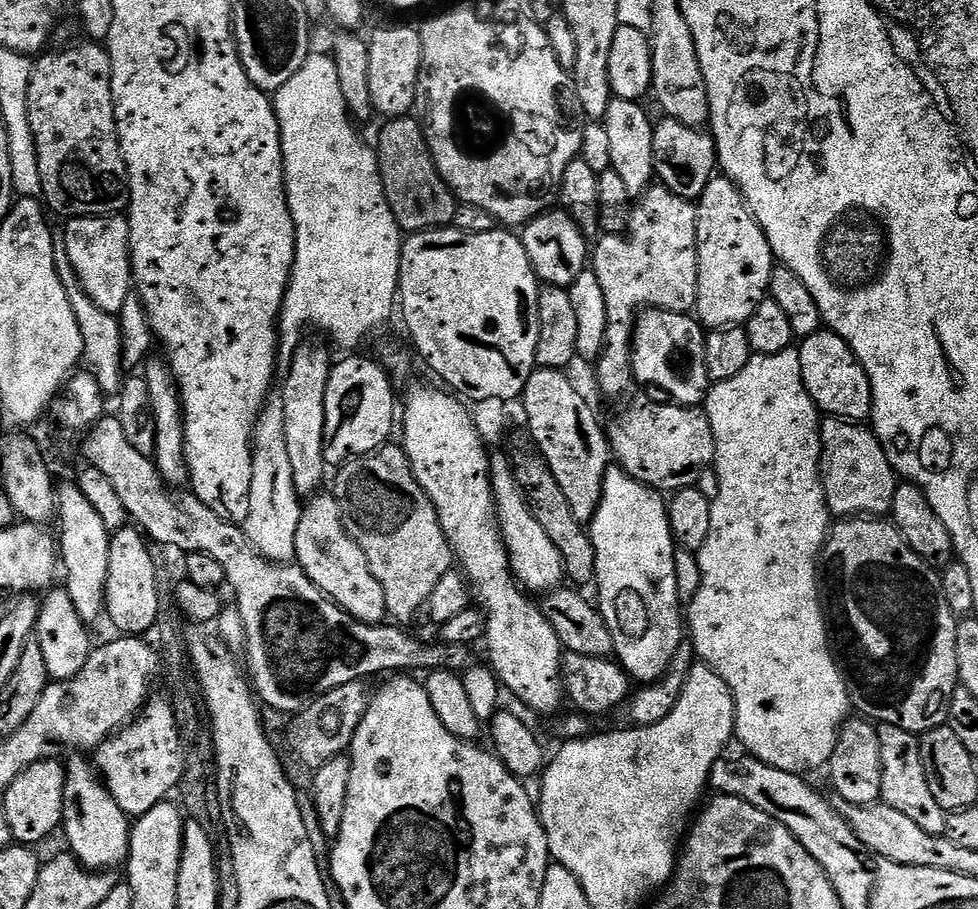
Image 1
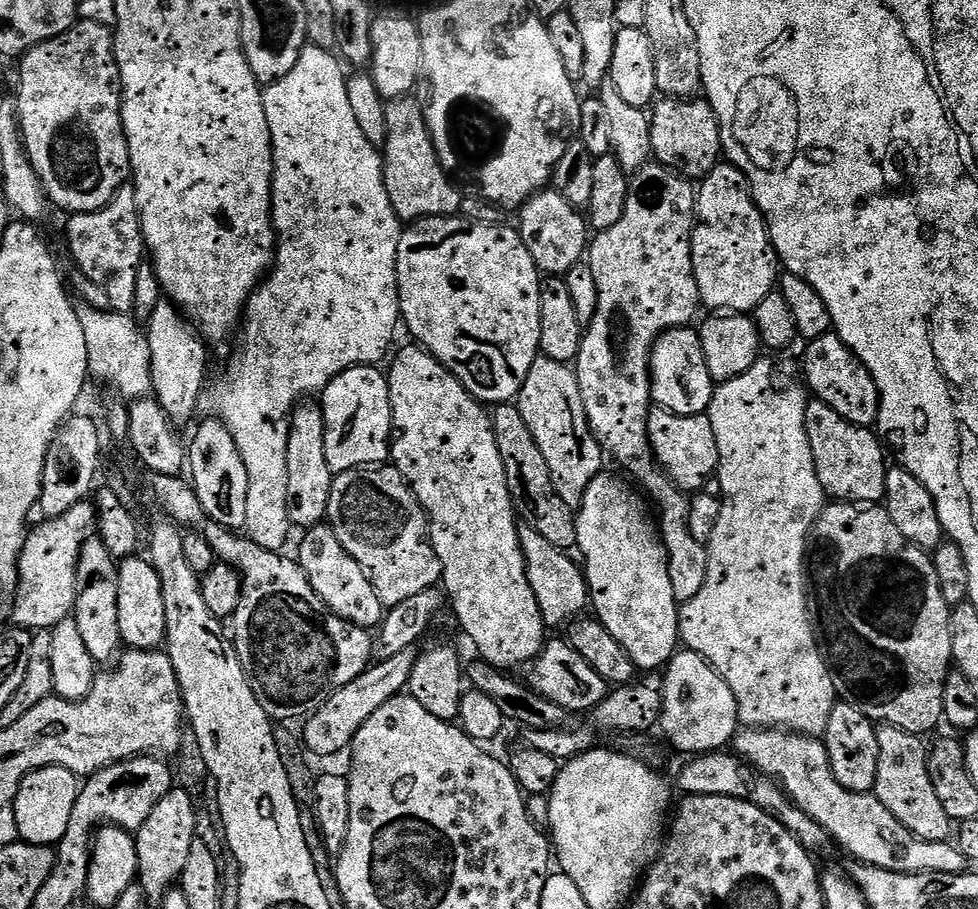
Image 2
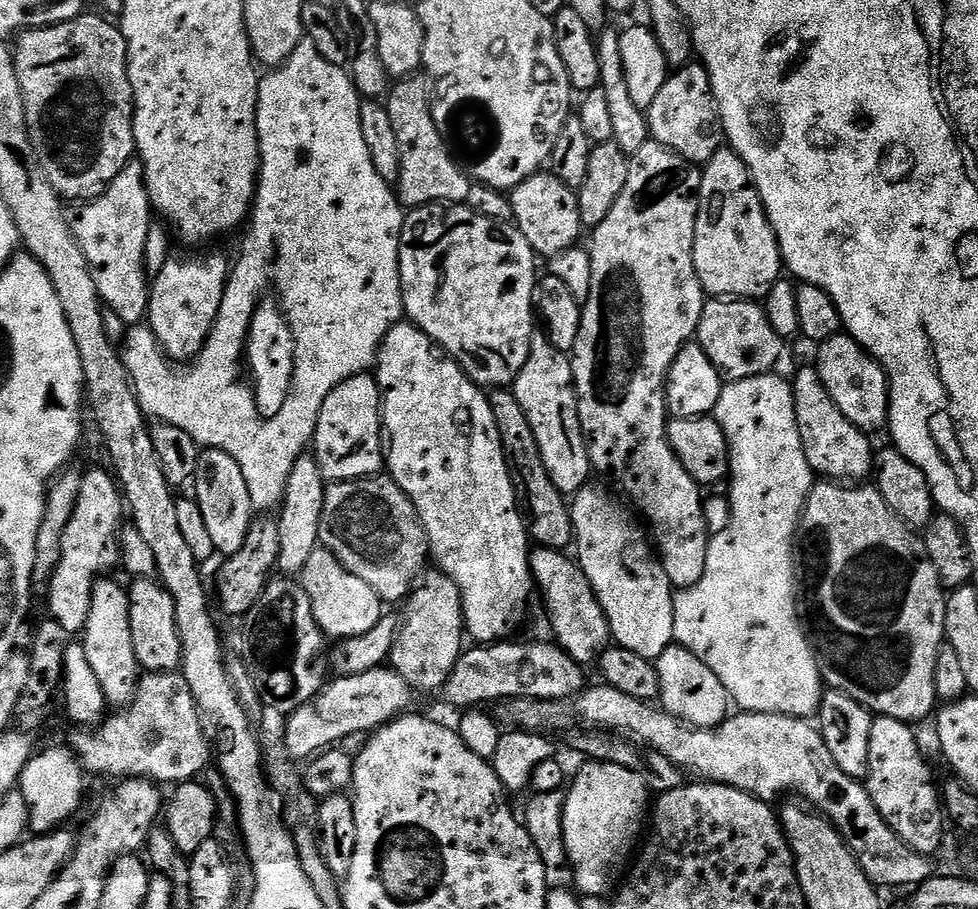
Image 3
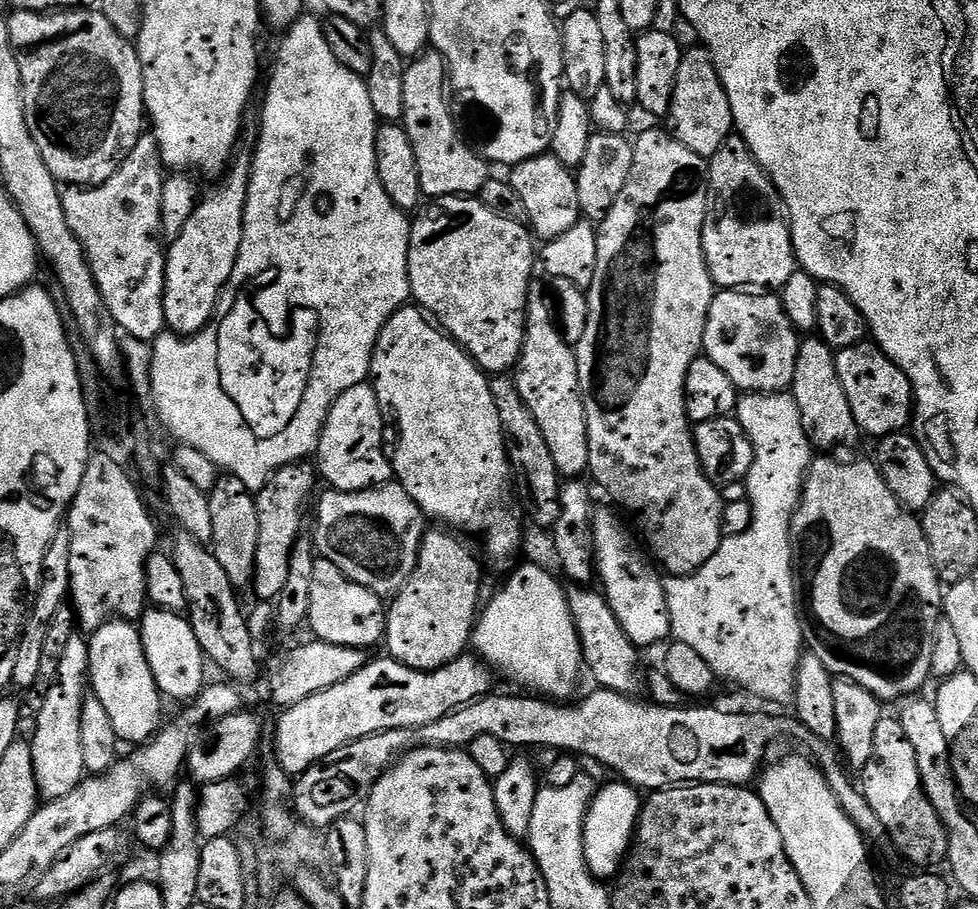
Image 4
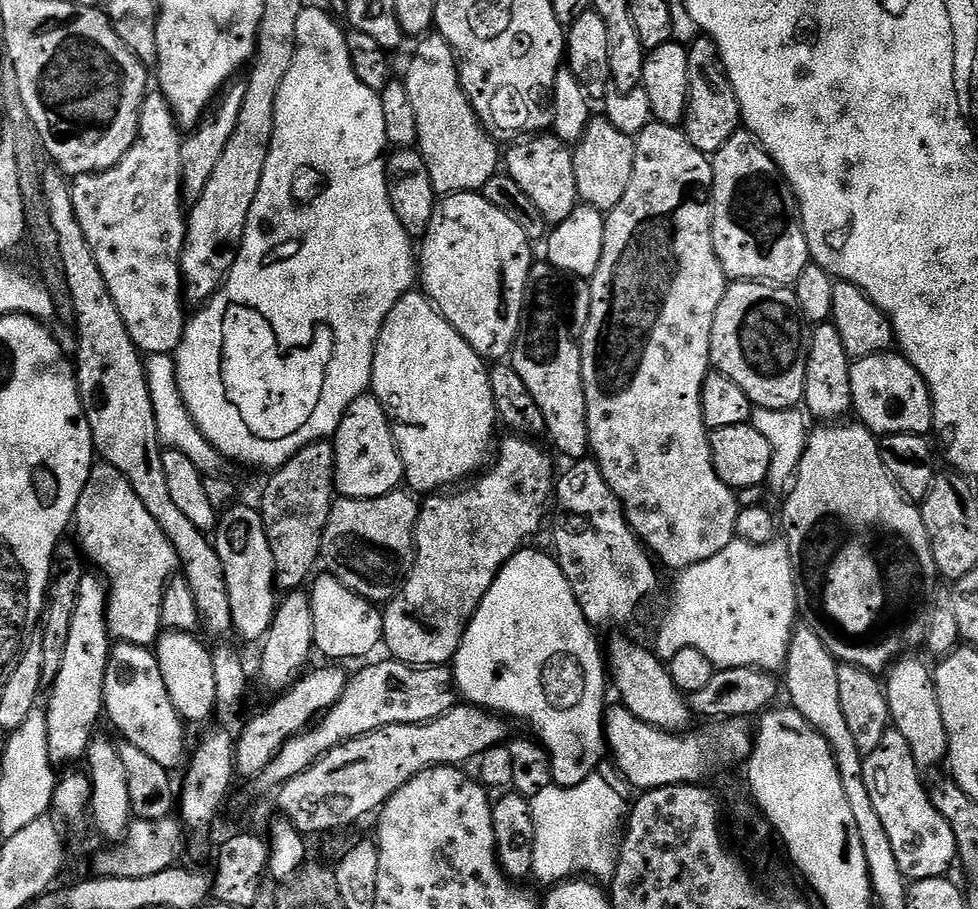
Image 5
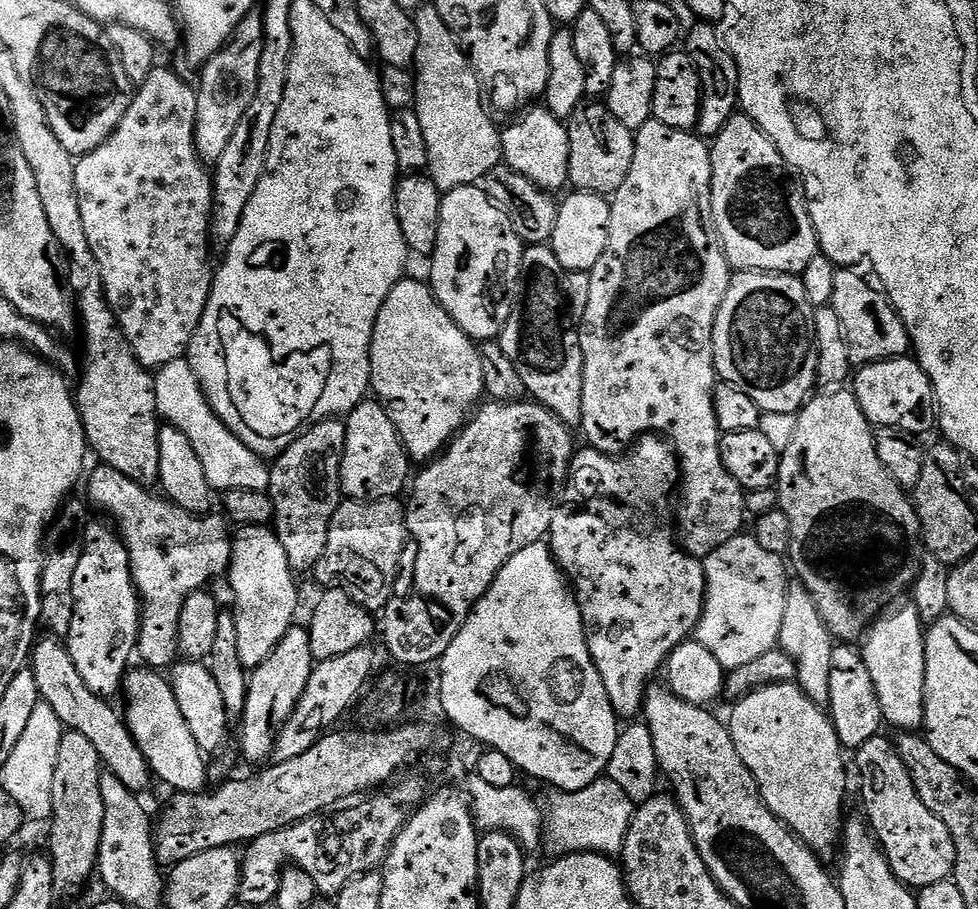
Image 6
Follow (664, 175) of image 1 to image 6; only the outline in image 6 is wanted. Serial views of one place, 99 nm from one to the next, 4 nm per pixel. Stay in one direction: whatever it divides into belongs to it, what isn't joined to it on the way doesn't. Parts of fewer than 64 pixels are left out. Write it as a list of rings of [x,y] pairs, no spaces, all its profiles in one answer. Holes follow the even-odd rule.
[[[699,22],[686,32],[686,51],[700,75],[700,117],[696,123],[699,135],[715,138],[726,122],[737,115],[738,97],[741,95],[736,58],[726,43],[721,29],[712,22]]]

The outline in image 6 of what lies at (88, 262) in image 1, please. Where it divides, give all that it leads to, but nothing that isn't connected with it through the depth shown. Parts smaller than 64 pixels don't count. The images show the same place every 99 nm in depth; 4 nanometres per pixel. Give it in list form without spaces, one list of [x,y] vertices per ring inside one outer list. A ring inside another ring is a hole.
[[[153,67],[148,77],[135,89],[130,106],[118,122],[114,134],[102,146],[76,160],[74,170],[74,186],[78,186],[78,206],[82,210],[82,226],[86,226],[86,238],[90,241],[90,250],[98,262],[98,270],[102,274],[102,282],[106,290],[106,298],[122,326],[122,334],[126,334],[126,342],[134,350],[142,367],[155,370],[166,366],[168,362],[181,359],[188,351],[188,343],[194,338],[198,326],[202,322],[202,314],[206,310],[206,302],[210,298],[214,279],[214,263],[210,247],[212,231],[212,177],[209,165],[200,160],[195,150],[195,112],[197,89],[187,84],[176,72],[168,68]]]

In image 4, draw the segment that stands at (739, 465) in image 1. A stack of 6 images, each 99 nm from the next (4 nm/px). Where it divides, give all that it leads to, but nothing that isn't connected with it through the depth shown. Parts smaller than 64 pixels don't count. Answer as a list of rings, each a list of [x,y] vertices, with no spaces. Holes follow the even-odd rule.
[[[787,391],[750,392],[741,395],[736,406],[734,419],[740,423],[742,430],[746,430],[746,434],[754,446],[754,462],[750,466],[750,474],[746,481],[748,487],[747,499],[752,503],[750,530],[746,530],[746,534],[724,536],[714,554],[714,558],[710,558],[710,562],[706,562],[706,566],[699,568],[693,576],[669,575],[664,580],[664,593],[668,599],[668,613],[672,623],[670,636],[673,641],[690,646],[693,650],[698,650],[698,654],[702,654],[702,658],[706,658],[706,662],[712,667],[717,677],[724,679],[725,676],[726,679],[733,680],[738,687],[745,688],[750,695],[757,696],[760,700],[773,700],[774,703],[780,704],[783,700],[791,701],[795,697],[796,671],[800,665],[800,657],[805,655],[806,652],[806,648],[804,648],[804,628],[800,625],[800,612],[796,609],[796,576],[792,573],[794,559],[791,544],[791,522],[804,494],[804,482],[809,468],[812,467],[814,449],[806,430],[802,430],[802,414],[798,414],[798,402],[794,402],[794,398]]]

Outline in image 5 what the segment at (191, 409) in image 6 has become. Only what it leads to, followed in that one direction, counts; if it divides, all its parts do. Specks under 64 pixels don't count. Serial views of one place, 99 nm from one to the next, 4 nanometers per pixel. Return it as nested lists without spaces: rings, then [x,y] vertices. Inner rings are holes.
[[[151,354],[144,361],[144,370],[148,379],[150,402],[154,404],[154,418],[158,426],[161,445],[165,449],[173,448],[186,454],[186,458],[190,458],[190,462],[194,462],[194,466],[198,466],[198,470],[202,473],[219,473],[220,464],[222,465],[220,451],[205,438],[202,430],[198,430],[194,418],[190,418],[190,414],[182,402],[182,394],[178,390],[176,382],[175,359],[169,354]]]

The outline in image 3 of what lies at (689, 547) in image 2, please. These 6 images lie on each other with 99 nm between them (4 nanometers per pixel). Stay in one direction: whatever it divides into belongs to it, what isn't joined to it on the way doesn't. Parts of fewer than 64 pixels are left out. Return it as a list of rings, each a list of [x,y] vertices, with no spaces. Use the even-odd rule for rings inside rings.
[[[651,138],[646,142],[646,146],[642,146],[642,150],[638,150],[638,154],[630,157],[626,186],[623,188],[622,194],[618,194],[618,202],[614,202],[614,210],[610,210],[610,214],[606,214],[606,219],[597,228],[591,229],[592,241],[587,241],[586,244],[590,254],[590,294],[587,300],[583,301],[582,330],[578,330],[578,342],[570,354],[574,384],[576,385],[576,400],[580,403],[580,421],[582,422],[584,437],[588,443],[588,453],[592,459],[593,469],[599,475],[601,472],[606,479],[613,480],[629,496],[627,499],[631,501],[634,508],[634,503],[636,503],[637,509],[635,508],[635,511],[643,517],[646,524],[646,519],[648,519],[649,525],[647,524],[647,527],[650,529],[651,539],[658,549],[658,559],[664,565],[666,578],[670,578],[673,589],[676,590],[693,588],[700,581],[706,570],[706,554],[710,539],[706,526],[706,514],[704,513],[705,493],[702,491],[700,483],[688,473],[686,466],[682,466],[678,454],[674,454],[668,441],[668,421],[670,419],[668,375],[680,351],[684,349],[685,344],[695,337],[698,322],[702,318],[702,310],[706,303],[706,293],[703,286],[700,285],[698,274],[694,270],[694,238],[696,237],[696,219],[700,213],[701,175],[701,169],[697,165],[691,164],[677,152],[672,152]]]

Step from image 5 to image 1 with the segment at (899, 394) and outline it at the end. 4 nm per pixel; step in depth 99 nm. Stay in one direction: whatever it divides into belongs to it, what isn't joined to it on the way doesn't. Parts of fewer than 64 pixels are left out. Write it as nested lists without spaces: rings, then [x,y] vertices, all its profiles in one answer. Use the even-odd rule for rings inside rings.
[[[821,330],[803,337],[798,344],[800,361],[802,362],[802,382],[810,394],[810,398],[816,403],[817,409],[825,417],[836,416],[839,420],[851,420],[864,422],[872,414],[872,380],[866,374],[864,364],[858,362],[855,351],[843,340],[839,332]]]

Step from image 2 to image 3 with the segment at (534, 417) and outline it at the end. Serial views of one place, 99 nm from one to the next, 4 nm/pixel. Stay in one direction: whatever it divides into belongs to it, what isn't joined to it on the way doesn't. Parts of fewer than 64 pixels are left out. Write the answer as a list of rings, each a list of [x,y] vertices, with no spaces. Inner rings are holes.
[[[533,335],[526,366],[522,366],[518,374],[514,391],[518,406],[522,406],[530,422],[530,430],[534,430],[534,438],[538,438],[538,450],[542,454],[542,462],[546,462],[550,482],[558,486],[564,497],[575,497],[576,493],[589,487],[591,480],[588,479],[594,476],[594,469],[580,421],[580,403],[576,400],[569,353],[554,347],[547,335]]]

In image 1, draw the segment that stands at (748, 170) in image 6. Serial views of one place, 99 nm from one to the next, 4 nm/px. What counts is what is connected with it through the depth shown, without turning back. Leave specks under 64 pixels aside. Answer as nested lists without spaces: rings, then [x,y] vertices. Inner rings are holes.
[[[713,175],[712,181],[706,186],[706,190],[702,190],[700,199],[696,204],[696,257],[698,258],[698,294],[696,295],[696,307],[694,309],[695,319],[699,320],[701,325],[708,330],[747,324],[754,314],[756,305],[761,304],[768,296],[768,283],[774,267],[774,253],[768,241],[768,235],[760,229],[760,221],[753,218],[751,207],[744,201],[743,191],[737,188],[735,180],[729,180],[727,175]]]

